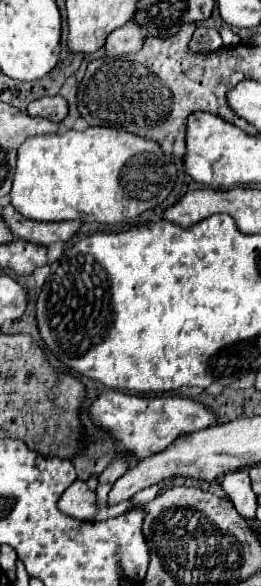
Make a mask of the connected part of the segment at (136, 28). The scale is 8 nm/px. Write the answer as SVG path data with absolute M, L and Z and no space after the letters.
M128 22L122 28L114 30L106 40L106 54L108 56L120 56L120 54L132 54L142 48L144 44L144 30L136 22Z

